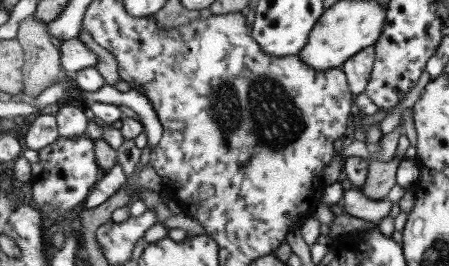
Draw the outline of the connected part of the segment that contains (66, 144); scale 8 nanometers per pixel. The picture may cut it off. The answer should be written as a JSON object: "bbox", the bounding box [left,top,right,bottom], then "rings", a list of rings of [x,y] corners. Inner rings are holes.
{"bbox":[31,135,103,212],"rings":[[[88,135],[73,138],[59,138],[39,151],[39,161],[31,164],[31,199],[36,207],[49,203],[60,212],[69,212],[84,205],[91,187],[101,178],[103,172],[95,162],[93,140]]]}

